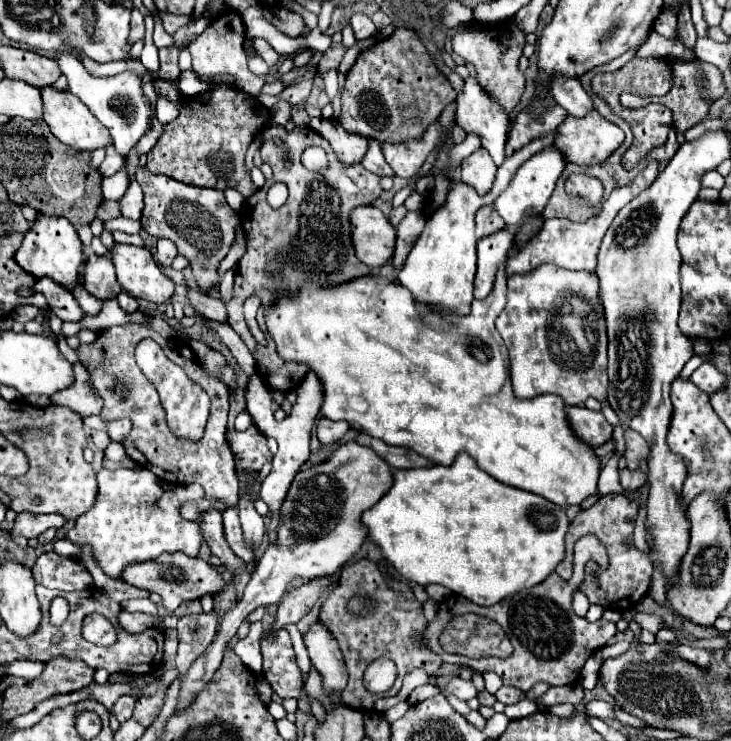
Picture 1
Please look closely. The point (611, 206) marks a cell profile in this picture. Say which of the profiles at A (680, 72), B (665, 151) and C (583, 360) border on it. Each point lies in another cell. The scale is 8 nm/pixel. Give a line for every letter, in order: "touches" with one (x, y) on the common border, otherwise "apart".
A: apart
B: touches (653, 160)
C: touches (554, 266)

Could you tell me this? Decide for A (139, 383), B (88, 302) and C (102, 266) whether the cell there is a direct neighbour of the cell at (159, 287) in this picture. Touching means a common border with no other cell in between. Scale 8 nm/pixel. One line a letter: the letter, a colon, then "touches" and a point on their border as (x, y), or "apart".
A: apart
B: apart
C: touches (115, 271)

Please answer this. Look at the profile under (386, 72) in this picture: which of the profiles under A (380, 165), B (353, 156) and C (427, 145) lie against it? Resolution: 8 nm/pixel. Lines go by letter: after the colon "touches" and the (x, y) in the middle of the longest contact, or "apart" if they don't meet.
A: touches (375, 138)
B: touches (349, 130)
C: touches (411, 138)

